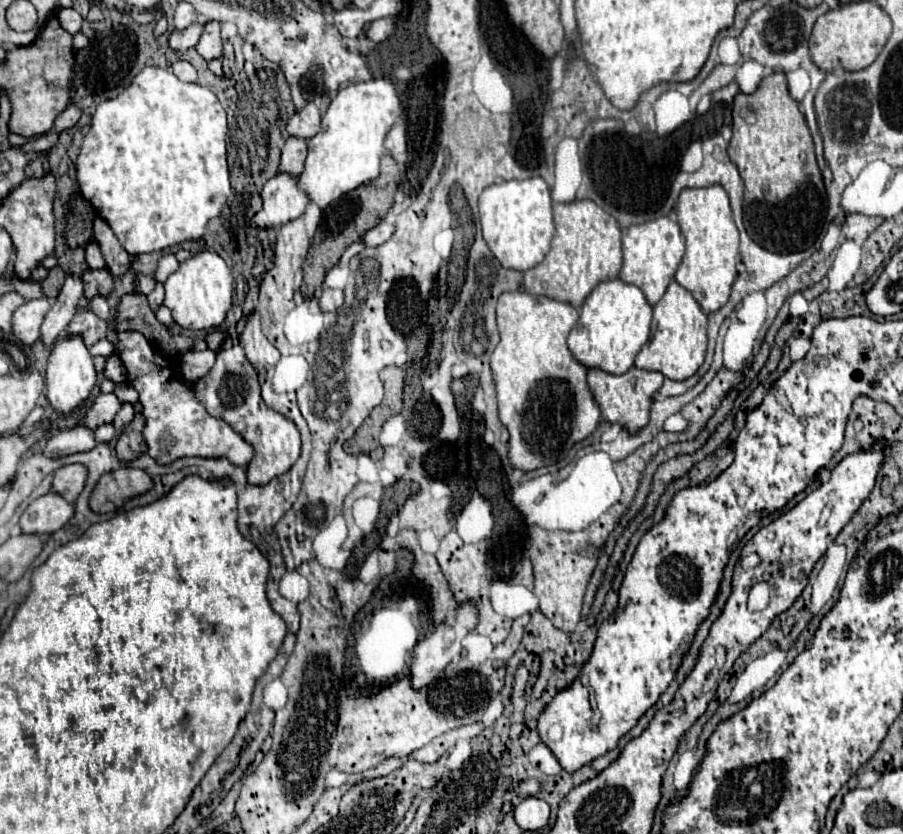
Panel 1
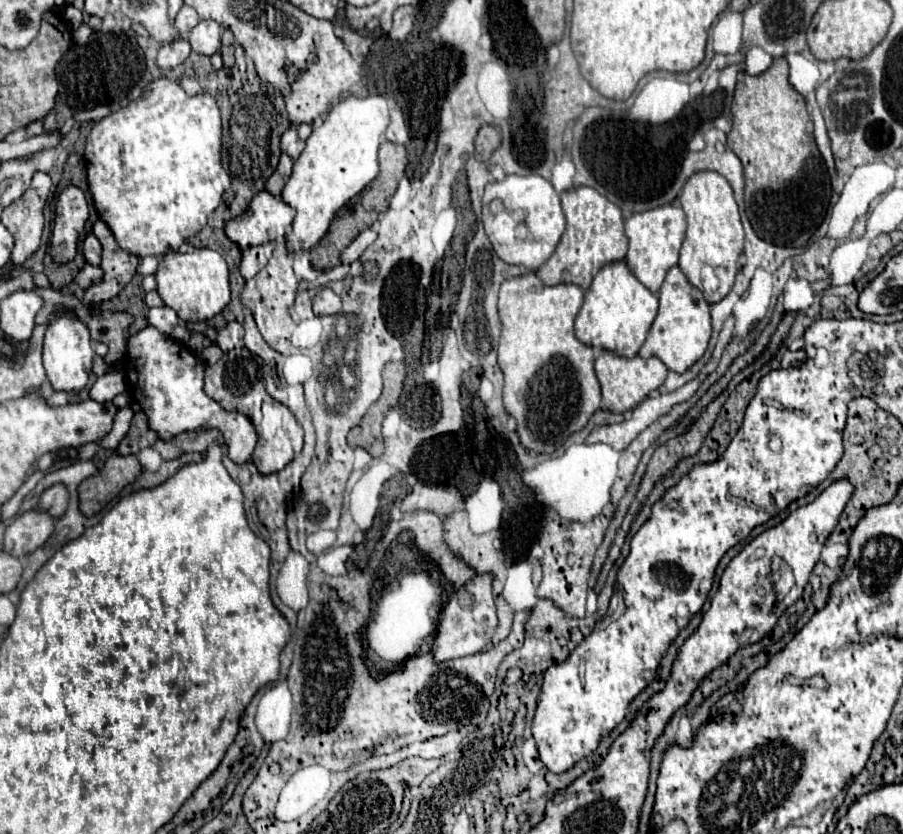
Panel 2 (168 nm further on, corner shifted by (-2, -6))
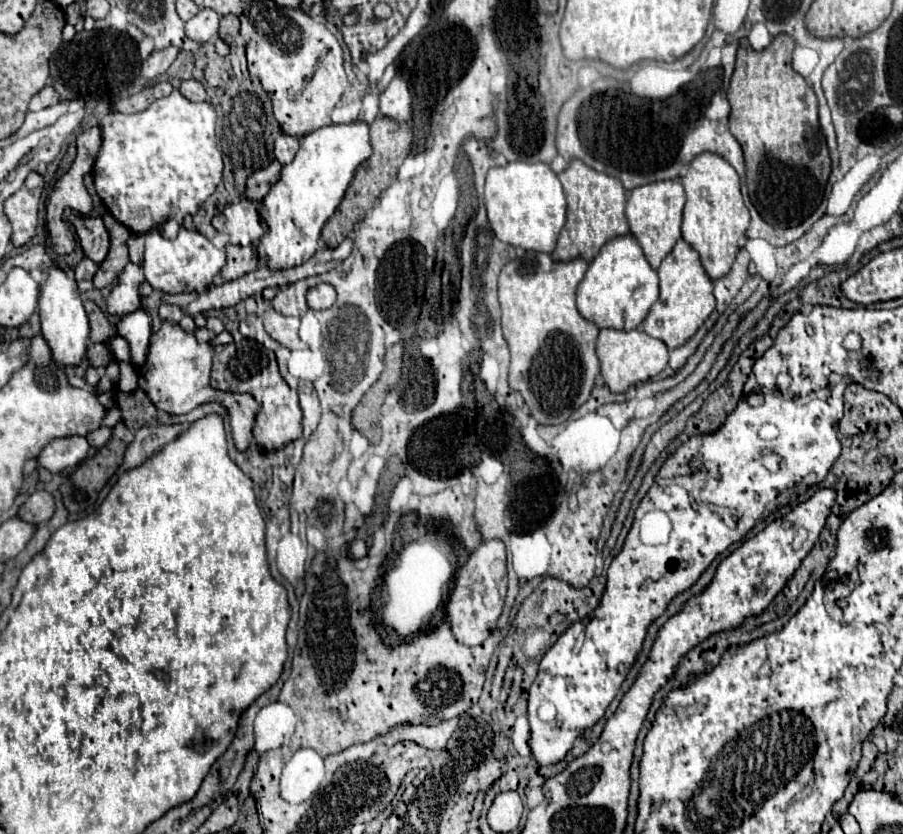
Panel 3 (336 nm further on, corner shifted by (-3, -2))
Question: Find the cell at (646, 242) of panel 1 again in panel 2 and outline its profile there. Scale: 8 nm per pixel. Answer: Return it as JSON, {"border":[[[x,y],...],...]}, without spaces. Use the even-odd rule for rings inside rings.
{"border":[[[670,203],[668,207],[658,207],[656,211],[644,211],[644,215],[632,215],[626,221],[626,237],[630,241],[626,263],[634,277],[648,287],[652,293],[660,291],[660,285],[666,279],[666,273],[678,265],[680,247],[686,235],[686,217],[678,203]]]}

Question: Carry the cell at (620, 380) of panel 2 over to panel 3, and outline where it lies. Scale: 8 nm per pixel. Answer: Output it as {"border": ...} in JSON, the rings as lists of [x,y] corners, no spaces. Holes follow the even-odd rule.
{"border":[[[601,329],[597,337],[597,357],[601,361],[601,375],[611,391],[627,391],[639,381],[647,381],[667,367],[669,349],[661,339],[653,339],[639,329],[617,331]]]}

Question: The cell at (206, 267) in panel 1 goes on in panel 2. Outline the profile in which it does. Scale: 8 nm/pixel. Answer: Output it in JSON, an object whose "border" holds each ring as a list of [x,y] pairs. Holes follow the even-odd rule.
{"border":[[[194,249],[192,253],[170,251],[160,259],[156,271],[158,293],[184,323],[210,321],[230,303],[230,275],[224,257],[212,249]]]}

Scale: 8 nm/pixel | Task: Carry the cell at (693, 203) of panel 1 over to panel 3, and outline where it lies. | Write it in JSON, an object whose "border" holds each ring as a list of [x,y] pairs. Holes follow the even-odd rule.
{"border":[[[705,151],[689,163],[689,171],[681,181],[687,193],[681,235],[695,247],[695,251],[699,251],[709,277],[719,279],[729,273],[749,225],[749,209],[741,197],[739,175],[725,157]]]}

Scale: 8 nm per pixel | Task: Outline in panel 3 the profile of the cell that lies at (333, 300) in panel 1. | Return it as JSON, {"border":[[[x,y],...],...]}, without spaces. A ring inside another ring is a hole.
{"border":[[[319,283],[307,291],[307,305],[311,309],[329,309],[335,303],[335,289],[329,283]]]}

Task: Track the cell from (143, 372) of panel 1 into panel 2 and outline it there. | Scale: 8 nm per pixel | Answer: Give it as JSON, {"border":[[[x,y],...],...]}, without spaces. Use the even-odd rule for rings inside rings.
{"border":[[[144,327],[142,331],[128,337],[128,349],[124,357],[124,377],[126,387],[130,387],[132,399],[142,407],[148,417],[148,427],[156,431],[158,439],[168,441],[184,431],[208,431],[218,429],[224,435],[228,457],[234,463],[248,463],[256,449],[256,431],[250,419],[238,411],[224,411],[216,401],[204,395],[204,365],[192,355],[192,351],[162,335],[154,327]]]}

